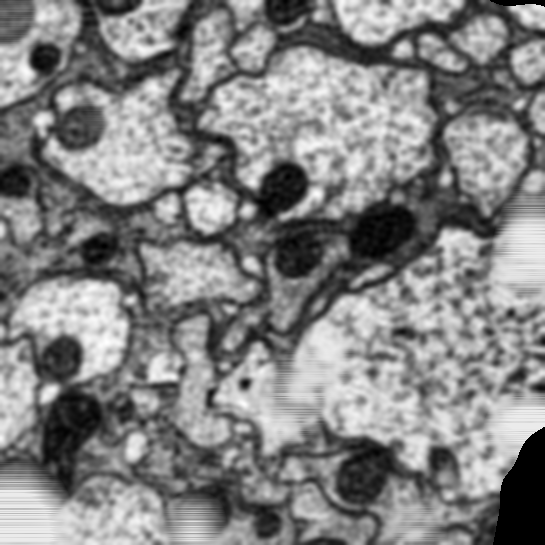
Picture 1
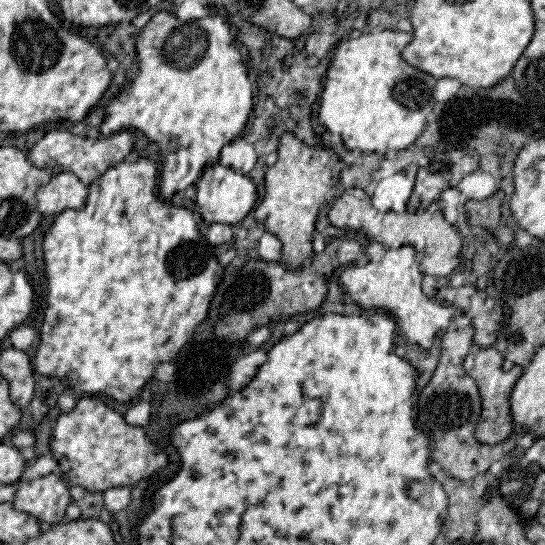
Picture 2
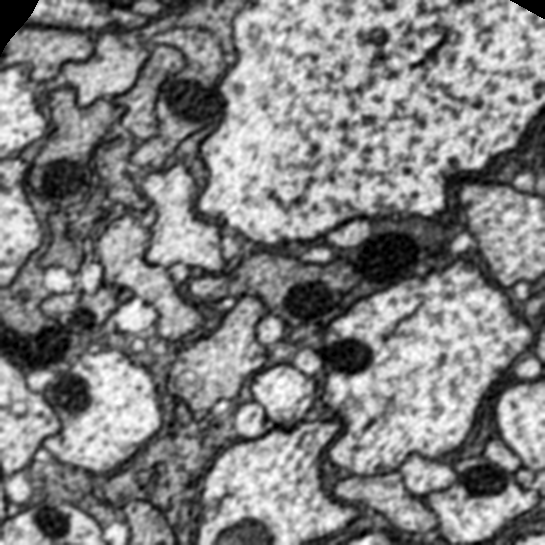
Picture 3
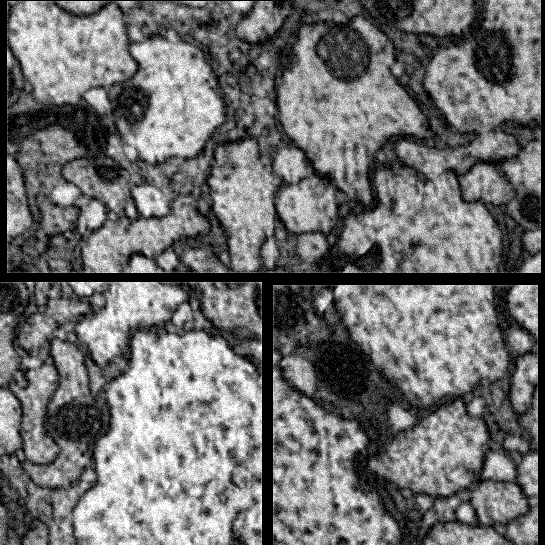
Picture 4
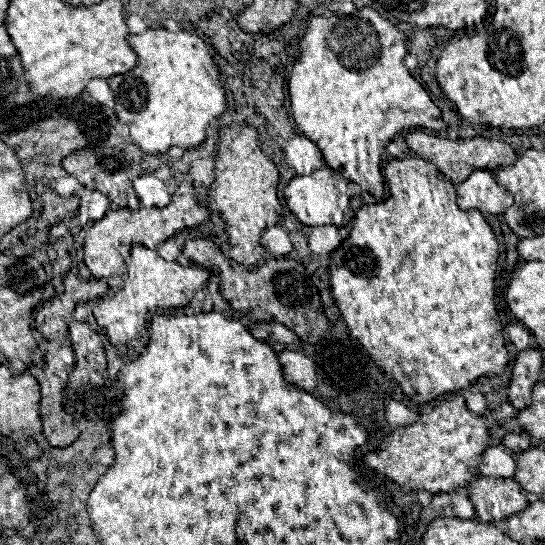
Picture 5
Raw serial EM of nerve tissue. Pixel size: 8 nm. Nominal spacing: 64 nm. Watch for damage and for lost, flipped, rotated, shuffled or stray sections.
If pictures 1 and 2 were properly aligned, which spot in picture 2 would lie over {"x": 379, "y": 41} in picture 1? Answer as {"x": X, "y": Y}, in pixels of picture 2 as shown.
{"x": 20, "y": 313}

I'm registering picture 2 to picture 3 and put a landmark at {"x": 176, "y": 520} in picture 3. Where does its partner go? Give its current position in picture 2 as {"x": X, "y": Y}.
{"x": 258, "y": 33}

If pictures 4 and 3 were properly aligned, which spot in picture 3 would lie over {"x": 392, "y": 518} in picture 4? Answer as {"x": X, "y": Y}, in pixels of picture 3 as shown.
{"x": 502, "y": 151}

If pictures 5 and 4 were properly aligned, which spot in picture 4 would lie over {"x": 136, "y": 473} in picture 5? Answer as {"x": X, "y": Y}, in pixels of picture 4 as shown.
{"x": 118, "y": 490}

